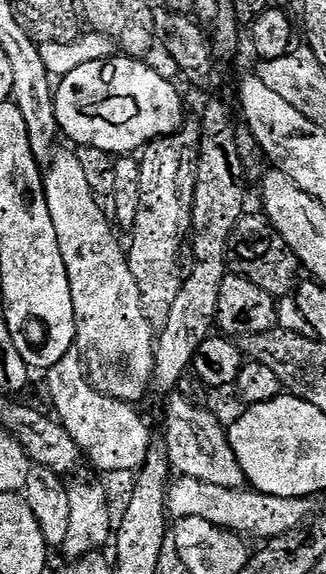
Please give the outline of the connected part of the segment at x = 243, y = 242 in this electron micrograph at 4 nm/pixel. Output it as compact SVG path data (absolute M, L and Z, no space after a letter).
M263 214L241 216L230 234L224 254L229 273L246 277L259 289L275 298L291 297L302 276L300 260L294 250L286 246L286 238L278 234L276 227L269 224L268 217Z

